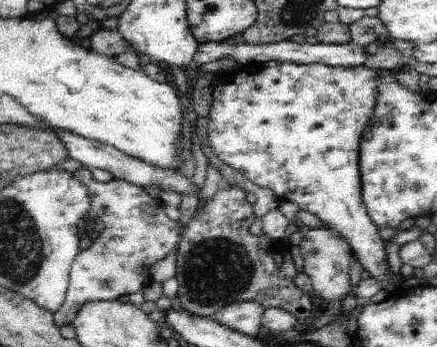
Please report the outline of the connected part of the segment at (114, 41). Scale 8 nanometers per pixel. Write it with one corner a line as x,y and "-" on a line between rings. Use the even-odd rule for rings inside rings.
99,28
90,36
90,48
96,54
102,54
110,58
112,61
118,62
126,68
137,70
139,56
136,55
135,50
131,48
130,43
126,42
122,35
114,30
105,30

